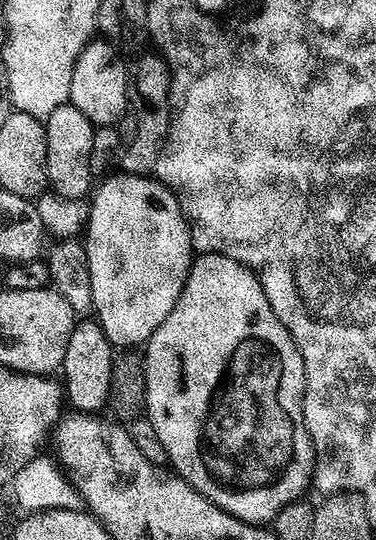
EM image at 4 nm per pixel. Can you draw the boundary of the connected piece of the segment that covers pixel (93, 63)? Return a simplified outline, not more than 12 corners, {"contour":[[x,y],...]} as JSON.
{"contour":[[93,38],[70,74],[72,104],[94,126],[129,115],[130,68]]}

